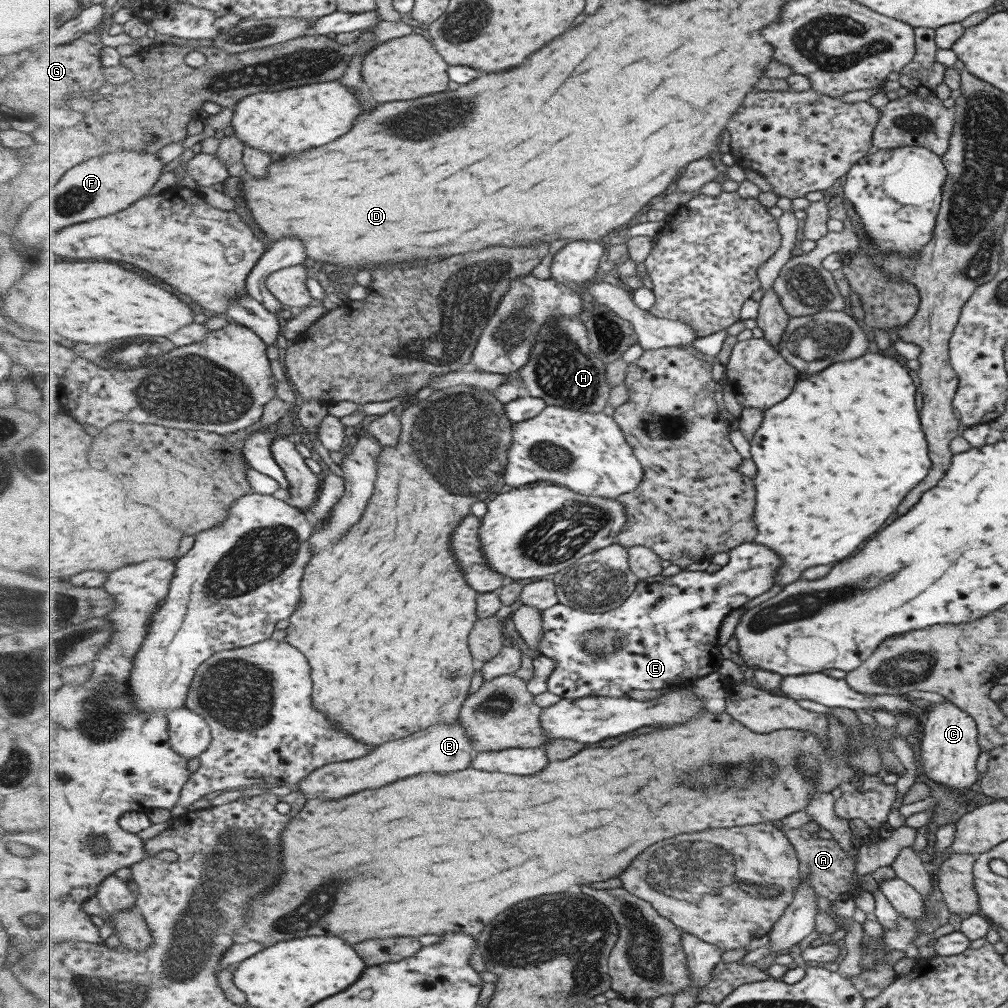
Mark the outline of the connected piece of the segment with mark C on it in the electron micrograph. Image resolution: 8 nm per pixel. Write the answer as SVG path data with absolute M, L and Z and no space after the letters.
M947 700L941 704L929 704L928 707L927 720L923 726L923 738L919 744L921 772L931 782L935 782L943 788L949 788L955 794L963 794L965 790L973 789L979 778L976 769L979 750L976 744L975 722Z

